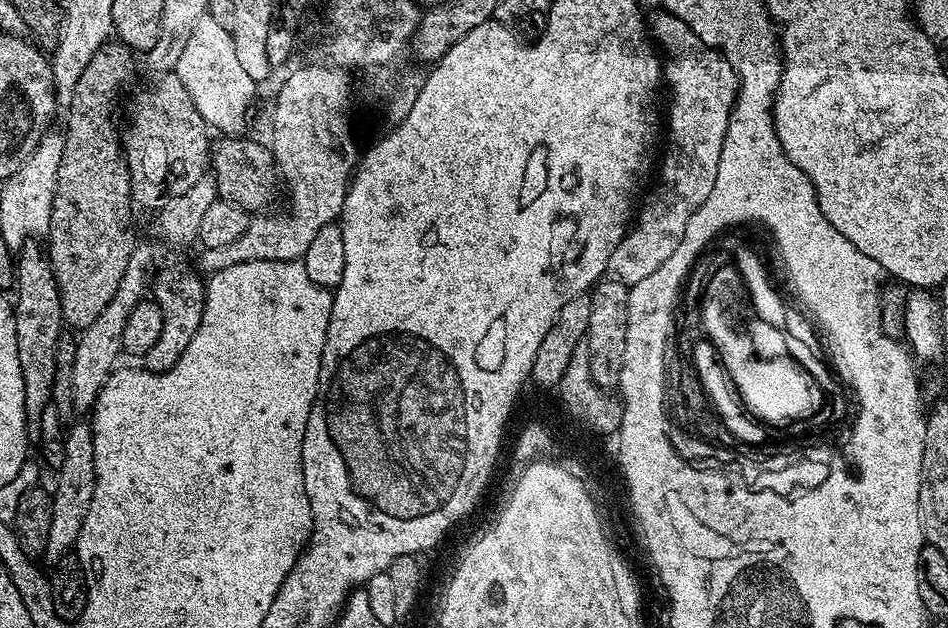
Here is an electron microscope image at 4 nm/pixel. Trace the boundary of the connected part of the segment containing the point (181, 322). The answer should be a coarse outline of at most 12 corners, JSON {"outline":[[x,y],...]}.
{"outline":[[195,271],[155,277],[162,334],[142,358],[165,372],[202,322],[206,284]]}

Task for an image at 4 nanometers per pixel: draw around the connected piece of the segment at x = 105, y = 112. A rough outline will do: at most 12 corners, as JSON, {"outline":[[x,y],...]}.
{"outline":[[103,44],[66,104],[46,251],[64,323],[89,328],[130,254],[116,103],[132,49]]}

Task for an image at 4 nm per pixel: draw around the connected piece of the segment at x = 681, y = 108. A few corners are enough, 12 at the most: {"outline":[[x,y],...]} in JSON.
{"outline":[[663,10],[668,149],[608,272],[629,286],[678,250],[718,178],[740,77]]}

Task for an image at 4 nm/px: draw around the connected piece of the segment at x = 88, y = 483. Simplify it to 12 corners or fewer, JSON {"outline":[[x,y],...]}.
{"outline":[[75,421],[52,489],[43,557],[74,547],[93,498],[92,427]]}

